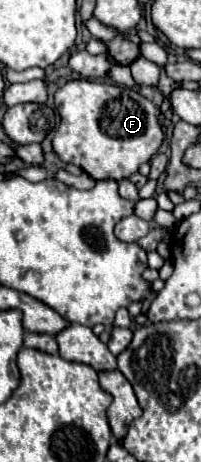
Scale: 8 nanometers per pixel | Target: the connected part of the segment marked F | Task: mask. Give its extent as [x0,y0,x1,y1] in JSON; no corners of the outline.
[53,79,163,181]

